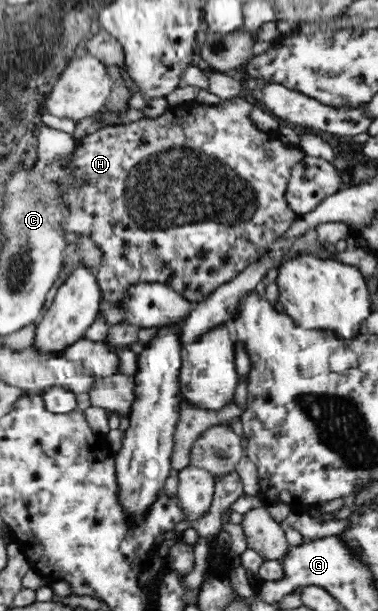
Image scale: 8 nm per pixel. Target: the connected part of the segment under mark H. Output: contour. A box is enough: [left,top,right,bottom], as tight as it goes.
[57,97,306,307]

